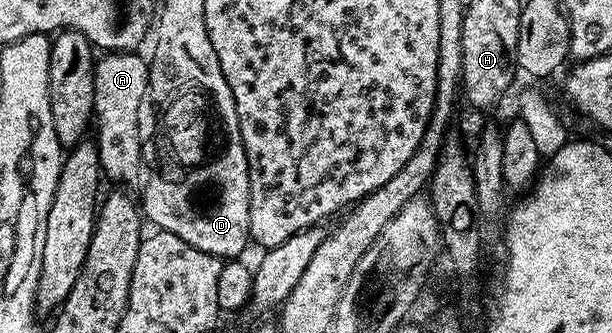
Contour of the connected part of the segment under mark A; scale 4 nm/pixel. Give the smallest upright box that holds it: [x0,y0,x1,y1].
[94,52,149,184]

